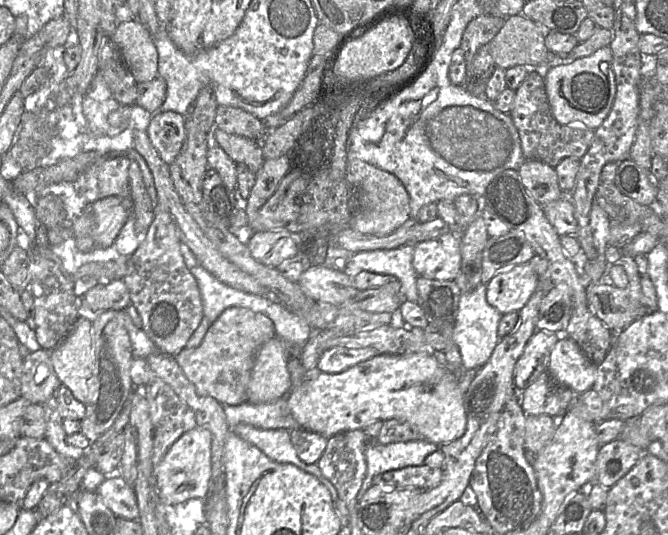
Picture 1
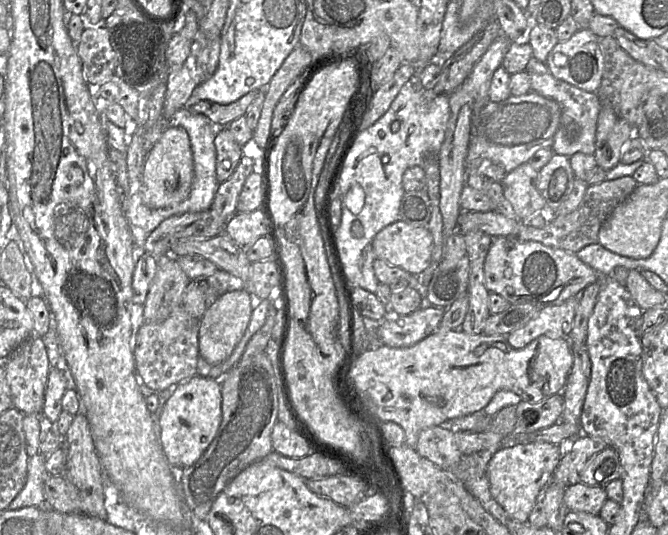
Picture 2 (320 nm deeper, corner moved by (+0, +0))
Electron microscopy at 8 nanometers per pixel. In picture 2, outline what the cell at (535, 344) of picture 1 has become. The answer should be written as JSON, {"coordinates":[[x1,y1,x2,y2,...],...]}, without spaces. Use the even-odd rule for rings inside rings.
{"coordinates":[[574,296,560,305,541,308,525,326,507,335,508,343,515,349,522,349,542,335,553,339,567,338,577,306,578,298]]}

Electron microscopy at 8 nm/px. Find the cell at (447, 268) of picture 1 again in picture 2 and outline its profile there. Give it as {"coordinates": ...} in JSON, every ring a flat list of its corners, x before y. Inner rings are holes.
{"coordinates":[[398,220,380,230,372,241,376,259,397,266,414,277,432,263,433,238,425,226]]}

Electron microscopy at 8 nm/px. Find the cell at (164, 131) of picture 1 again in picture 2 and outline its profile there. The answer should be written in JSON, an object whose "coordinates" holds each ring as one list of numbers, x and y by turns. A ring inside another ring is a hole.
{"coordinates":[[180,126,168,127,149,151,141,175,140,195,150,209,175,205,189,195,193,179,193,155,187,132]]}

